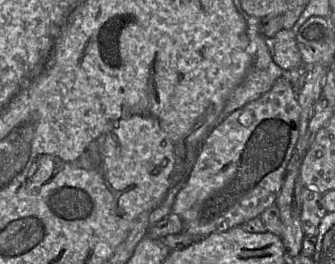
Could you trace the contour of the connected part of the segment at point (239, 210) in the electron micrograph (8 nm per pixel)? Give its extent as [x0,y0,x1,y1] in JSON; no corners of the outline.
[171,77,300,237]

